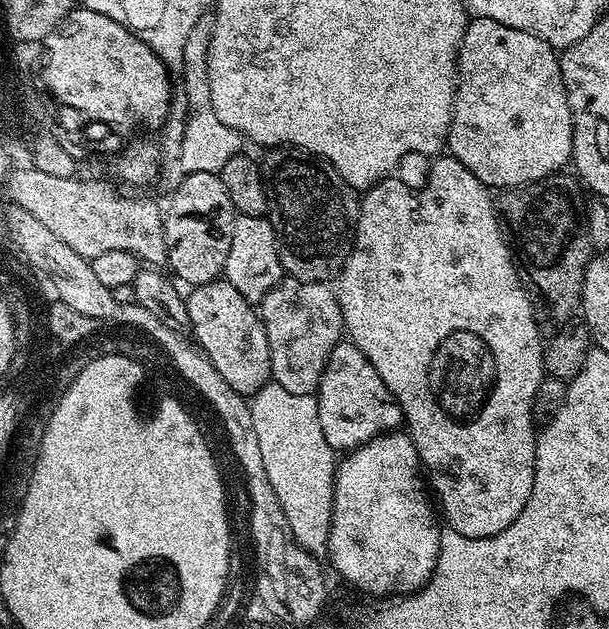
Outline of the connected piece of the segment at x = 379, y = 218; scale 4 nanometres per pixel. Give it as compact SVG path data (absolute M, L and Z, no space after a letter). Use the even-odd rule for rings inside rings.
M438 156L433 159L433 162L434 167L430 170L430 179L427 180L426 187L419 194L412 187L397 182L394 176L387 177L365 191L358 211L358 232L354 235L354 250L350 253L350 259L347 260L346 267L337 279L339 282L338 286L336 285L336 293L338 302L342 305L344 330L349 341L358 346L360 352L364 352L364 356L380 372L380 378L384 380L388 392L398 401L398 407L402 410L405 423L408 426L410 424L408 433L414 439L414 446L418 449L421 465L425 469L426 466L430 469L428 482L432 490L432 485L434 485L435 491L433 490L433 493L436 495L436 502L440 507L440 514L444 522L444 517L446 517L445 525L469 538L491 538L493 534L499 534L501 530L508 528L512 524L512 520L516 520L516 516L522 511L532 492L534 448L536 445L534 393L544 377L542 365L544 338L541 338L543 335L540 333L540 322L536 317L531 295L516 269L511 247L510 250L506 247L508 238L504 233L504 226L500 221L495 199L493 197L490 199L491 191L453 156ZM448 340L456 340L458 346L456 346L454 354L448 358L448 364L444 364L444 370L440 372L440 376L434 372L434 366L432 366L434 386L430 384L426 388L428 360Z

